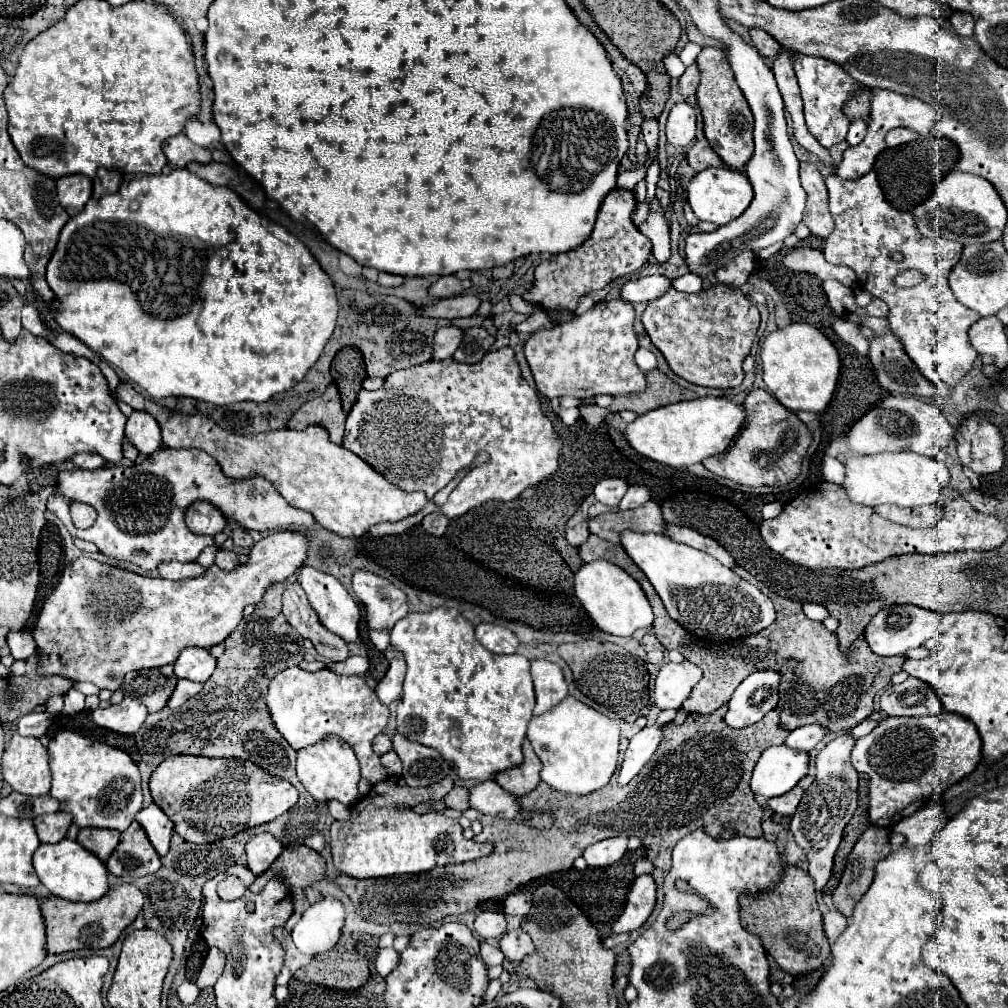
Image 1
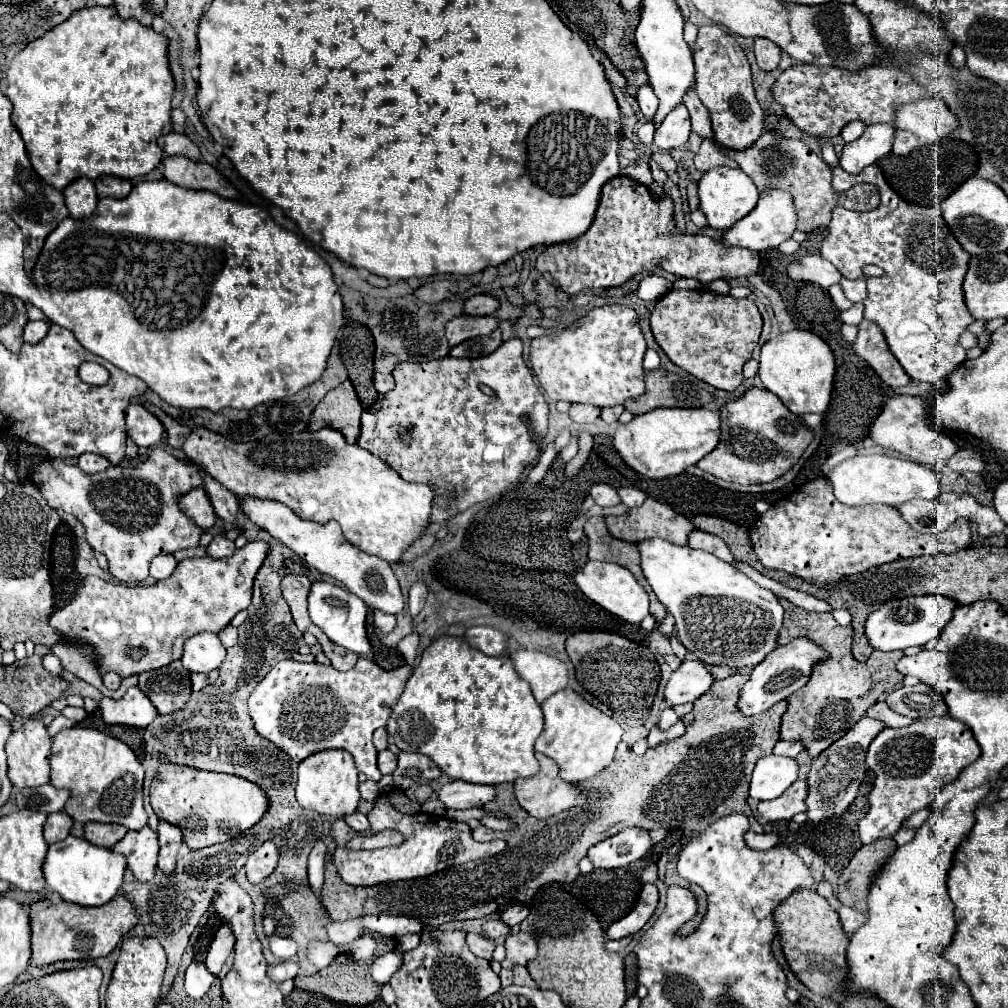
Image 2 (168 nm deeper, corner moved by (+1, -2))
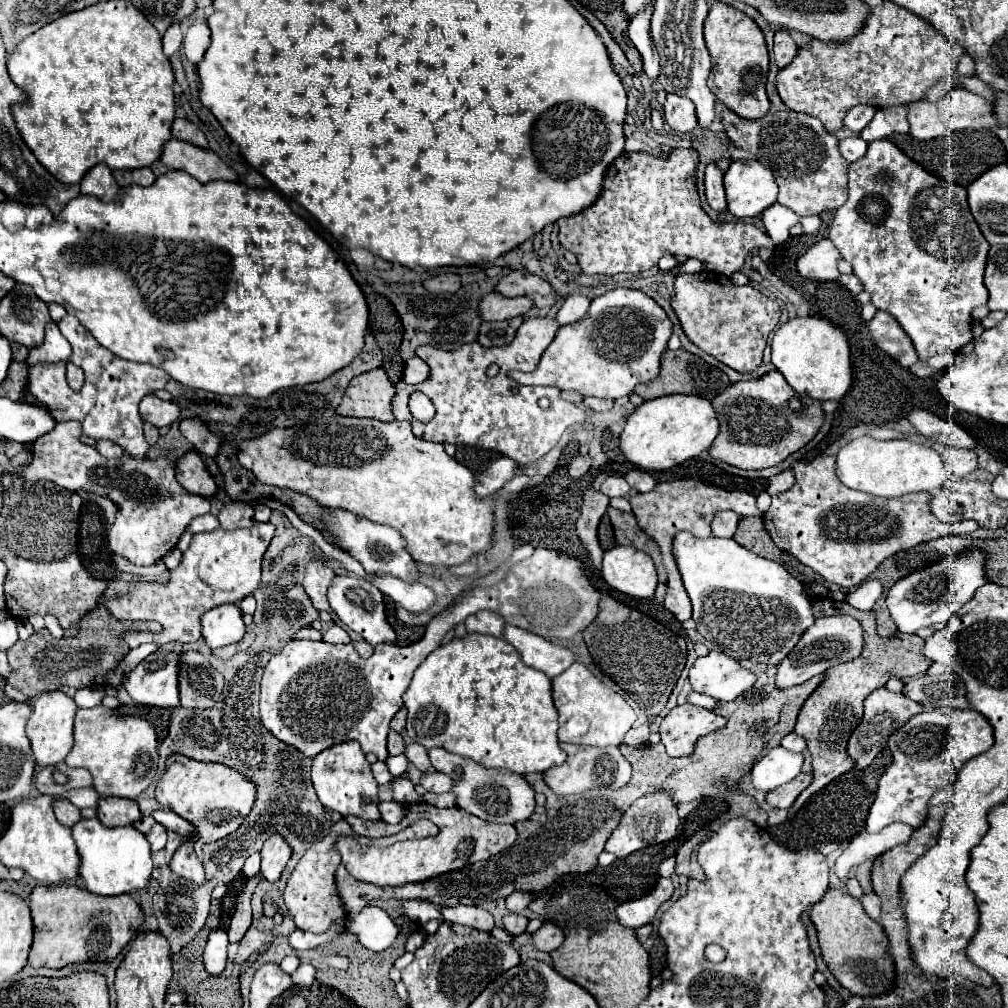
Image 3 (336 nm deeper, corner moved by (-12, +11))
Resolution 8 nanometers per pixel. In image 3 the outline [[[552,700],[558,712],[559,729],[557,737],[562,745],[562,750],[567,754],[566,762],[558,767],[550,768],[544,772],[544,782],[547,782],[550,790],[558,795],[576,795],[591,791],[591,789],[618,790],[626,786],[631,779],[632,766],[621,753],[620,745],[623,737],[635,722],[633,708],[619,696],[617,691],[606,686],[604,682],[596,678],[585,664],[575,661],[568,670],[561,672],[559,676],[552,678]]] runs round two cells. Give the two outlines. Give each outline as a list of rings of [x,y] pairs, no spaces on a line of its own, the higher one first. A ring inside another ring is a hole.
[[[575,661],[568,670],[552,678],[552,700],[558,712],[559,743],[605,748],[623,743],[623,737],[635,722],[633,708],[617,691],[596,678],[585,664]]]
[[[562,743],[562,750],[567,754],[566,762],[544,772],[544,782],[558,795],[576,795],[591,789],[618,790],[626,786],[631,779],[632,766],[621,753],[620,745],[599,748],[578,744]]]

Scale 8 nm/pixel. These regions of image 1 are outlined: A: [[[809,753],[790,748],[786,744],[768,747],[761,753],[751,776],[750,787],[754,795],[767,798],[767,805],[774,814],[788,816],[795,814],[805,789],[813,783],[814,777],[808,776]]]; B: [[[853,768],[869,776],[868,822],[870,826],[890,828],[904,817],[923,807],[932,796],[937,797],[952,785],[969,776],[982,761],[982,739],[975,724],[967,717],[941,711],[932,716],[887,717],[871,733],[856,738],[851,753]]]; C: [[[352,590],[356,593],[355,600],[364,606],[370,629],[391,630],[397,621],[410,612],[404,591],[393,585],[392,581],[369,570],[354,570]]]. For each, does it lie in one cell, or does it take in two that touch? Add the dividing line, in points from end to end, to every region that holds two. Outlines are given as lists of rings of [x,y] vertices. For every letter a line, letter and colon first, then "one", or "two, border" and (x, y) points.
A: two, border (807, 776), (803, 776), (786, 792), (778, 796), (772, 796), (767, 800)
B: one
C: one

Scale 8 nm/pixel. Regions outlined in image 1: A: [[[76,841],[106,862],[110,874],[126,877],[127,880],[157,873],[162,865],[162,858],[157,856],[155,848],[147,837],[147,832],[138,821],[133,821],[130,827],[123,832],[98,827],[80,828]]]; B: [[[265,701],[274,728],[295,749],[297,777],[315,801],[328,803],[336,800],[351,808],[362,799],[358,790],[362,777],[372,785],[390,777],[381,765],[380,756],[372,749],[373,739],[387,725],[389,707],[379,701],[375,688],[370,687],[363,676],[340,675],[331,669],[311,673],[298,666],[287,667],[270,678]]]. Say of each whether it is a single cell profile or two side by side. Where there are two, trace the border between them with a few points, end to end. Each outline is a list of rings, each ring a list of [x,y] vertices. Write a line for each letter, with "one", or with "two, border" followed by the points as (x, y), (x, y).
A: two, border (121, 832), (116, 847), (106, 861)
B: two, border (296, 752), (305, 746), (323, 740), (328, 735), (339, 736), (355, 753), (362, 776)

